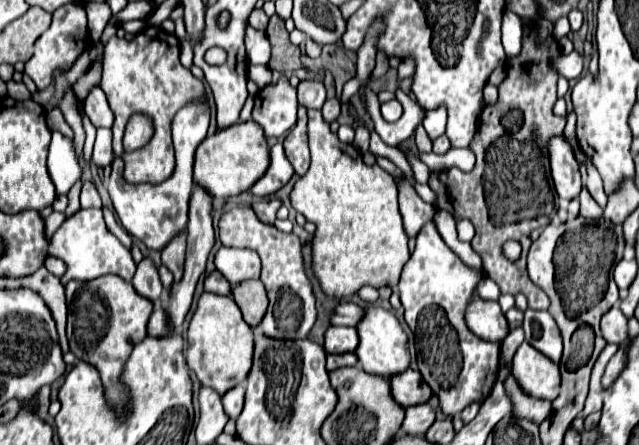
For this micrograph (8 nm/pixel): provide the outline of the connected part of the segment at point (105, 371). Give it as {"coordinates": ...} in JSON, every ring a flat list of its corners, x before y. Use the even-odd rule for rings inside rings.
{"coordinates":[[103,275,87,283,71,281,65,285,65,289,69,305,69,349,79,361,85,361,99,371,105,387,105,399,113,405,117,417,125,419,129,415,131,395,123,385,121,375,133,347,147,337,147,323,153,313,153,301,141,297,129,281,117,275]]}

